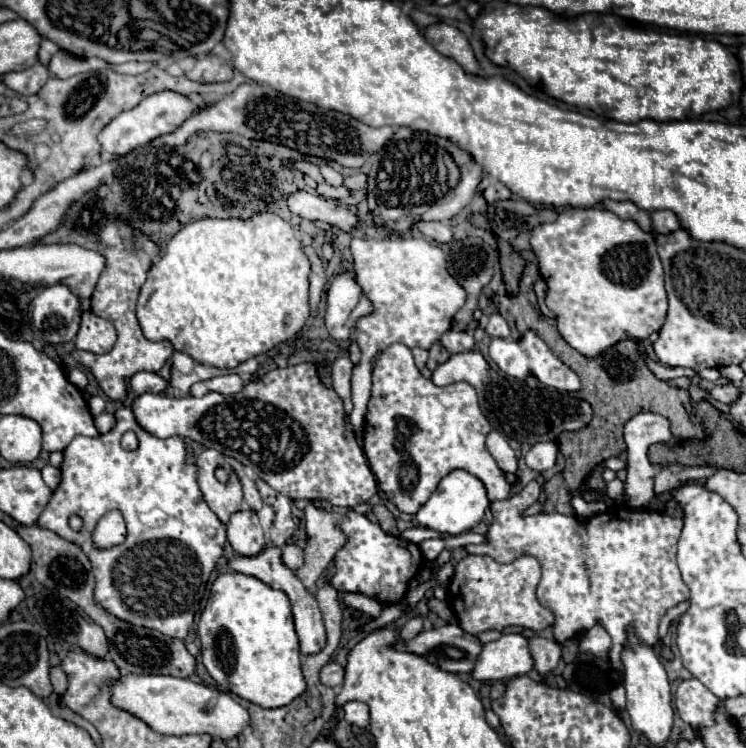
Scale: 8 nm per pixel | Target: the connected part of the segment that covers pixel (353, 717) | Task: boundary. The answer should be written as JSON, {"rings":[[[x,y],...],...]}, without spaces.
{"rings":[[[348,701],[342,705],[342,711],[344,711],[344,719],[350,723],[350,725],[356,725],[356,727],[366,727],[368,725],[368,705],[366,703],[360,703],[360,701]]]}

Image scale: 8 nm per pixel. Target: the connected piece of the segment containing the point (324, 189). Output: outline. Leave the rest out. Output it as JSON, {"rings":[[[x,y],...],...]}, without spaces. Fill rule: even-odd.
{"rings":[[[320,183],[316,187],[316,193],[322,195],[322,197],[326,197],[326,199],[342,199],[342,197],[350,195],[350,191],[346,187],[332,187],[328,183]]]}

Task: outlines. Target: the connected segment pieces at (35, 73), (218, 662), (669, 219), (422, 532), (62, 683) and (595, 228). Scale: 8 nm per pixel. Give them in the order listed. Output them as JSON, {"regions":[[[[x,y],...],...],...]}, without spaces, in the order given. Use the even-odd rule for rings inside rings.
{"regions":[[[[40,61],[24,71],[6,73],[6,77],[2,77],[2,83],[6,83],[12,91],[18,91],[20,95],[38,93],[46,81],[48,81],[48,67]]],[[[222,573],[212,585],[212,595],[200,615],[198,635],[202,641],[204,667],[210,677],[228,693],[238,695],[260,707],[284,707],[306,691],[306,681],[300,669],[300,645],[294,633],[290,601],[286,593],[270,589],[256,577],[244,573]]],[[[662,209],[662,211],[652,213],[652,227],[658,233],[672,233],[672,231],[676,231],[680,227],[680,221],[672,211]]],[[[414,527],[414,529],[406,529],[402,535],[402,539],[406,541],[412,541],[412,543],[420,543],[424,539],[430,539],[430,537],[440,537],[436,531],[432,529],[426,529],[426,527]]],[[[60,665],[50,667],[50,681],[52,681],[54,691],[56,691],[58,695],[62,695],[64,689],[66,689],[66,675],[64,675],[64,671],[60,669]]],[[[578,207],[564,209],[554,223],[540,225],[530,231],[530,245],[538,257],[540,273],[548,283],[546,305],[556,313],[560,335],[582,355],[594,357],[610,349],[620,339],[646,339],[656,333],[666,319],[666,291],[664,291],[664,271],[656,253],[652,233],[642,231],[632,219],[622,221],[612,211],[602,207]]]]}

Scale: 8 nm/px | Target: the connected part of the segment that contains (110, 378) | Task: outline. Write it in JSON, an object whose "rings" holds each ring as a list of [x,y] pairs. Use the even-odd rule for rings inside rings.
{"rings":[[[110,221],[110,225],[106,225],[106,229],[102,229],[98,251],[106,257],[106,269],[102,271],[100,281],[94,289],[92,311],[98,317],[102,317],[114,325],[114,329],[118,331],[118,343],[114,345],[112,351],[108,351],[104,355],[82,353],[80,349],[74,349],[72,355],[92,371],[92,375],[96,377],[96,381],[100,383],[100,387],[104,389],[104,393],[110,399],[124,399],[128,379],[134,373],[160,371],[160,367],[166,363],[166,359],[174,351],[174,347],[168,341],[160,341],[160,343],[148,341],[142,335],[138,319],[136,319],[138,291],[140,291],[142,283],[146,281],[150,263],[158,255],[158,247],[146,235],[134,233],[134,229],[130,229],[128,225],[122,225],[120,221]]]}

